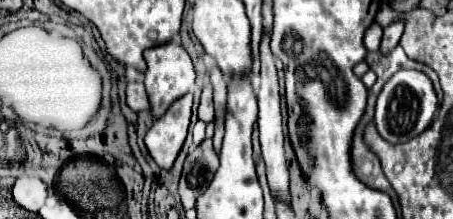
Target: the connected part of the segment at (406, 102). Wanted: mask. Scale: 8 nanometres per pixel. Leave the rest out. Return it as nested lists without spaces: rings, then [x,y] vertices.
[[[399,71],[383,87],[375,105],[375,125],[389,143],[407,143],[423,129],[427,129],[437,111],[437,95],[431,79],[423,71]]]

